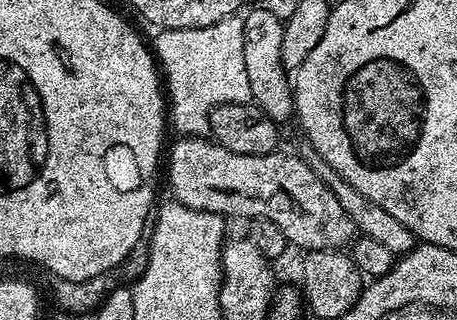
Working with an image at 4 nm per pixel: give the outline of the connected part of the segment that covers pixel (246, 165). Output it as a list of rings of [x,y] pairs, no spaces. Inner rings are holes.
[[[180,138],[180,141],[172,148],[172,157],[166,160],[166,176],[168,172],[168,184],[172,187],[173,197],[177,198],[179,203],[184,203],[187,208],[196,208],[203,212],[217,212],[219,216],[231,218],[231,216],[248,216],[247,218],[259,218],[261,220],[269,220],[274,222],[274,226],[278,226],[278,230],[282,230],[282,234],[286,234],[289,245],[296,244],[303,250],[315,250],[318,248],[326,248],[329,250],[340,250],[345,246],[351,245],[354,237],[357,235],[358,229],[355,222],[350,218],[350,214],[346,214],[346,210],[342,210],[342,202],[338,202],[338,198],[334,198],[334,194],[324,185],[322,178],[318,178],[318,174],[314,174],[314,170],[308,165],[307,159],[296,156],[283,156],[280,150],[266,154],[265,156],[239,156],[230,150],[226,150],[215,142],[209,142],[204,138]]]

